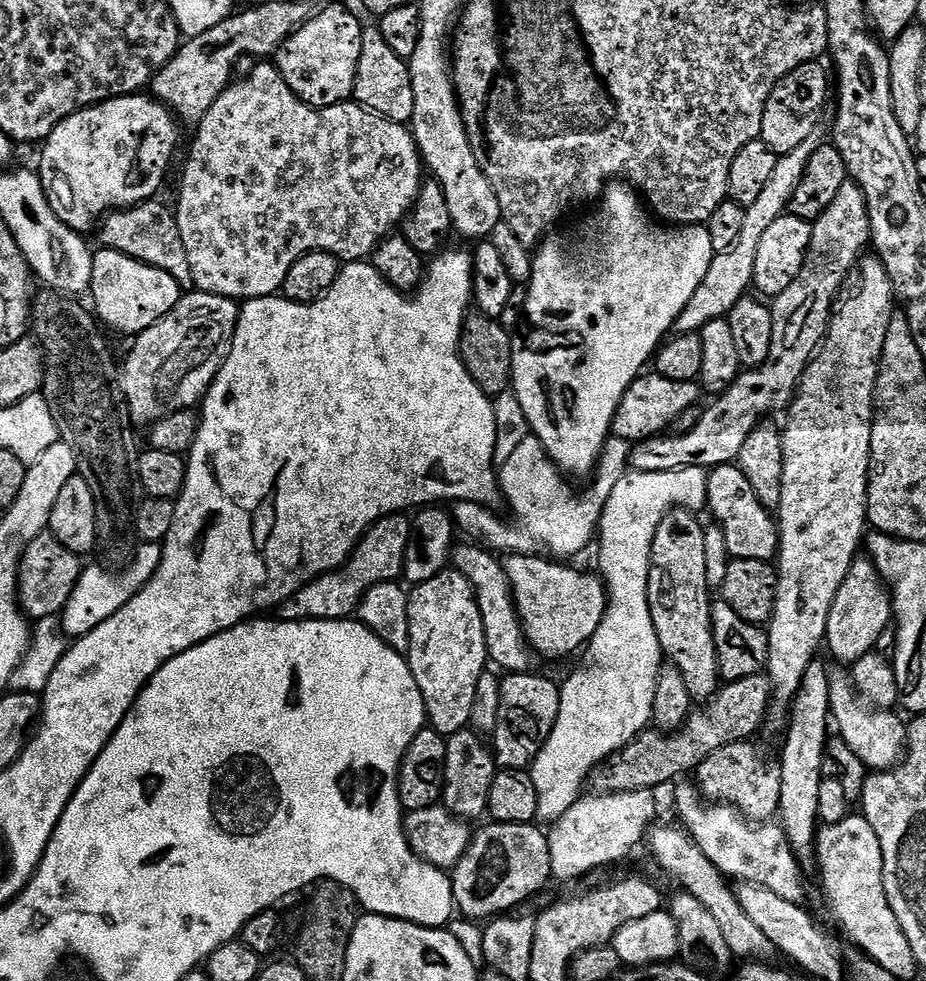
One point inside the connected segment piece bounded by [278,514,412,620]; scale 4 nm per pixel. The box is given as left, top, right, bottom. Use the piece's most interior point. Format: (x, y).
(379, 557)

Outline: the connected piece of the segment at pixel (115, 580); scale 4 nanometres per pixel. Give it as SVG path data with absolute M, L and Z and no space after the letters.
M141 543L135 549L132 558L133 560L117 576L110 569L99 568L96 564L90 565L89 568L87 565L81 571L78 582L74 586L74 594L70 594L70 602L66 602L60 616L65 637L79 638L90 634L90 630L102 626L106 618L118 614L118 610L126 606L126 602L130 602L130 598L134 598L134 594L138 594L138 590L142 590L146 582L150 582L154 570L158 570L158 562L162 558L162 547L160 544Z

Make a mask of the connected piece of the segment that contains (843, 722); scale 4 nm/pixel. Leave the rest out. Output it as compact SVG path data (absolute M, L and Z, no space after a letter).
M847 671L831 673L832 685L830 686L830 706L832 707L830 716L840 727L838 732L839 739L846 742L846 746L850 746L850 750L854 750L854 754L858 754L858 758L864 763L865 768L869 770L887 770L896 767L900 763L908 743L908 724L900 721L895 711L877 710L875 707L869 706L862 699L859 692L856 691L852 677Z

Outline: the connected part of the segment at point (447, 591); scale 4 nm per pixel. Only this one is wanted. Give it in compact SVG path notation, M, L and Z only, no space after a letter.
M449 566L430 582L411 589L408 609L410 646L406 659L418 690L422 690L427 723L447 738L471 725L470 709L474 707L478 678L490 664L476 591L461 572Z

